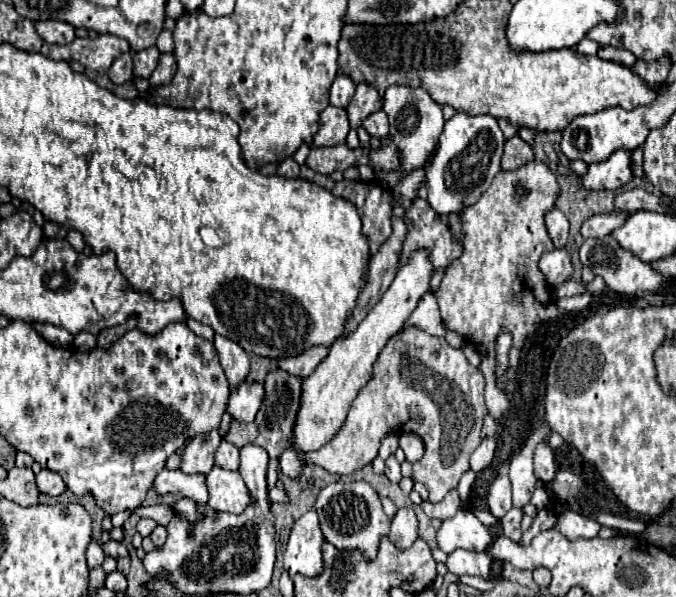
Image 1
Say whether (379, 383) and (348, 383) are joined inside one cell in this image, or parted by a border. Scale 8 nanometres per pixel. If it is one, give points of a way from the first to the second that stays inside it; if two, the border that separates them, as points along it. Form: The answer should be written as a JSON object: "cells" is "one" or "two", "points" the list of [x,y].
{"cells":"two","points":[[344,423],[349,405],[356,397],[358,390],[363,388],[368,383],[368,380],[372,378],[374,364],[378,356],[384,351],[386,345]]}

